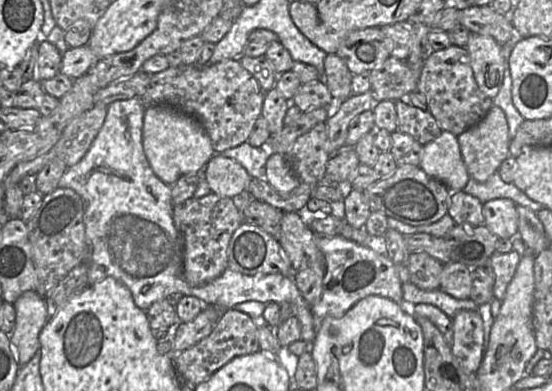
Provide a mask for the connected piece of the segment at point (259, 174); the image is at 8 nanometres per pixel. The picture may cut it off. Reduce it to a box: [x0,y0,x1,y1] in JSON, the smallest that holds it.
[216,141,271,179]

